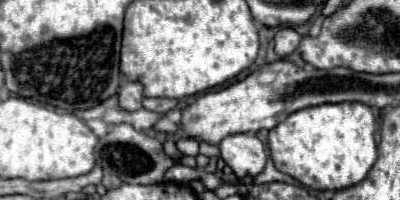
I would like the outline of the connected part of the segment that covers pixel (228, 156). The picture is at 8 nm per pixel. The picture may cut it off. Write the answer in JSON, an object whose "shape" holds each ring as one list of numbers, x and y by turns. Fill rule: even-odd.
{"shape":[[252,132,230,134,220,142,220,156,238,178,258,176,266,166,266,150,260,138]]}

